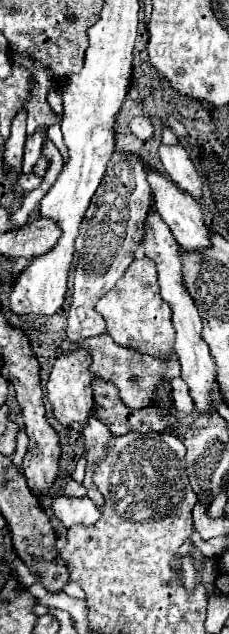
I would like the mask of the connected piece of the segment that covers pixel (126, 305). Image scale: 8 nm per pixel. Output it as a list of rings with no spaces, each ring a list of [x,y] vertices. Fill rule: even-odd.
[[[150,258],[134,260],[126,274],[116,282],[114,290],[110,290],[106,298],[100,298],[96,310],[104,316],[106,332],[116,344],[132,348],[140,354],[156,356],[160,360],[168,360],[172,356],[172,308],[160,298],[160,286],[156,286],[156,266],[152,266]]]

